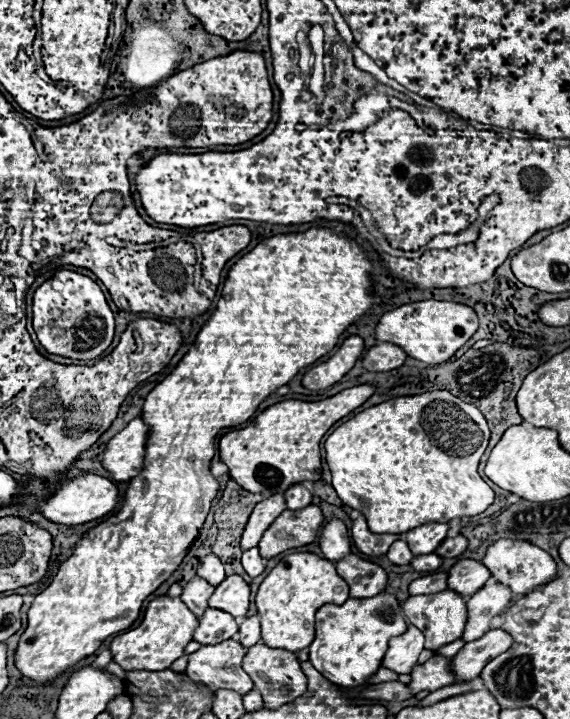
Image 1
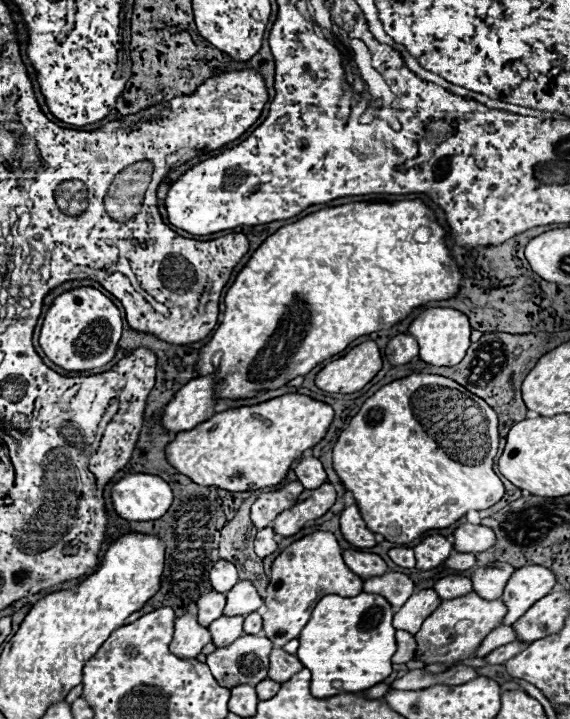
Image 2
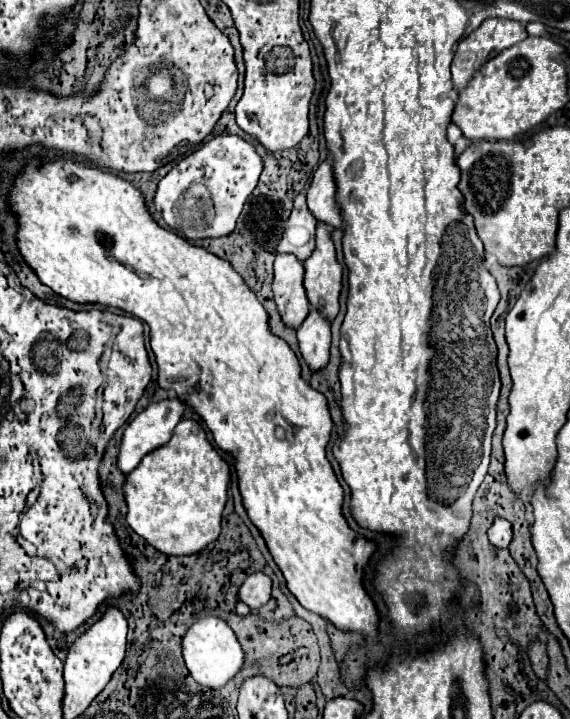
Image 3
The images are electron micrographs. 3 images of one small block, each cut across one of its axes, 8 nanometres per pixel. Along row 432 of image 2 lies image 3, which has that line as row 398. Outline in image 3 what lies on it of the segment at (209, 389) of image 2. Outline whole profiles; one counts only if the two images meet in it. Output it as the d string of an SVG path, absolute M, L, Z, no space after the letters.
M174 398L174 400L162 400L162 402L154 402L150 404L146 410L142 410L124 430L122 434L122 442L120 442L120 450L118 450L118 468L122 474L130 474L138 464L140 460L152 452L154 448L158 448L160 444L168 442L170 436L172 436L172 430L176 428L176 424L180 422L184 414L184 404Z

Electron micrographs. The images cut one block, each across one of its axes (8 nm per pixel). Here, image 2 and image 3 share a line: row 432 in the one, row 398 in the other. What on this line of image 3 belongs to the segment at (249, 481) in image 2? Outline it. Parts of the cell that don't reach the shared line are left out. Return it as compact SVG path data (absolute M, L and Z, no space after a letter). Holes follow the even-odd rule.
M30 158L30 162L26 162L26 166L22 168L22 172L18 176L14 176L14 184L6 196L6 202L12 210L12 214L16 214L18 220L18 230L14 234L16 238L16 246L20 256L24 258L24 262L36 272L36 276L42 280L42 284L46 284L48 288L52 288L56 294L60 294L62 298L68 298L72 302L78 304L102 304L102 306L112 306L112 308L120 308L140 320L144 320L150 326L150 346L154 356L158 358L158 386L164 390L174 390L176 396L190 406L210 428L214 442L218 444L218 448L222 448L224 452L232 454L234 458L234 468L238 474L238 488L240 488L240 496L242 496L242 504L246 508L248 518L252 520L252 524L260 530L266 546L270 544L270 554L274 558L274 562L278 564L278 568L282 570L288 590L294 594L294 598L310 612L320 614L322 618L330 620L336 628L346 630L346 632L364 632L368 636L376 636L378 634L378 612L376 606L372 602L372 598L366 594L364 586L362 586L362 570L366 566L366 562L370 560L370 556L374 554L376 546L358 536L356 532L352 532L352 528L348 526L348 522L342 516L342 500L344 500L344 490L326 458L326 446L330 440L330 432L332 432L332 418L328 412L328 402L324 398L324 394L320 394L318 390L314 390L312 386L308 386L302 376L300 376L300 364L296 354L290 350L290 346L274 336L268 330L268 314L262 308L262 304L256 300L254 292L244 284L244 280L238 276L238 272L230 266L230 262L214 256L212 252L208 252L202 246L192 246L186 238L178 236L172 230L160 228L156 224L156 220L152 218L152 214L146 208L144 196L138 188L134 188L130 182L104 172L100 168L92 168L86 166L84 162L76 162L72 158L62 158L62 160L38 160L38 158ZM278 428L284 432L282 436L278 436Z

